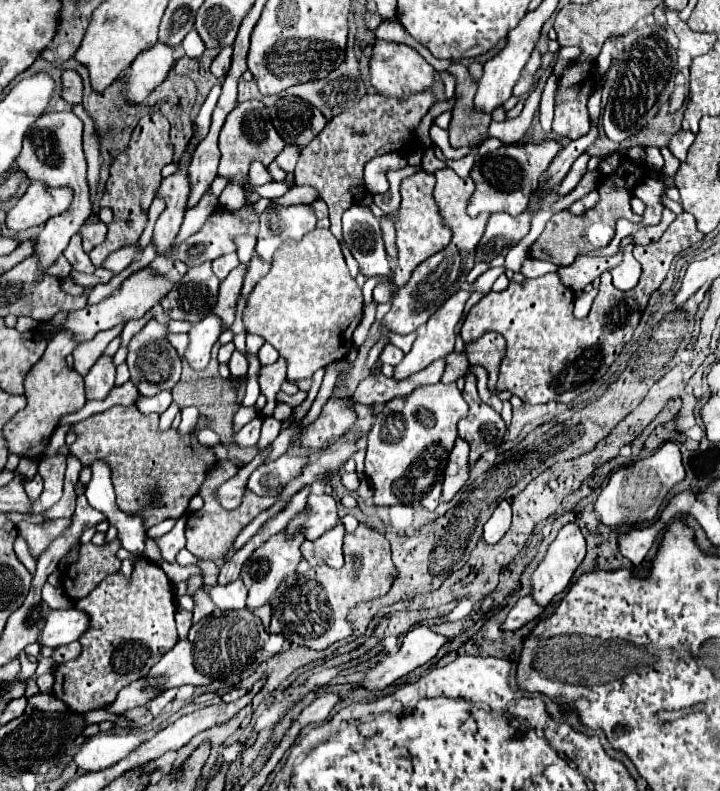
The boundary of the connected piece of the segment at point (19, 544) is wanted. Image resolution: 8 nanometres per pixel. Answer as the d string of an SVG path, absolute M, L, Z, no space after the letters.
M17 538L17 540L15 540L15 554L17 554L17 558L25 564L25 568L33 574L33 570L35 570L35 560L31 558L29 548L27 548L27 544L25 544L23 538Z

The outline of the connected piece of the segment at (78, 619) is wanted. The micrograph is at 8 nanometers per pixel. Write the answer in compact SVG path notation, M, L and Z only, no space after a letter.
M51 610L47 616L47 624L39 636L41 646L57 648L69 642L79 640L79 636L89 628L89 618L81 614L81 610Z

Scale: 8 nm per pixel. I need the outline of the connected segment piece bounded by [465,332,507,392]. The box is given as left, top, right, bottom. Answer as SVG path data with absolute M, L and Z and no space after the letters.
M487 332L479 340L467 344L465 348L467 348L467 360L471 364L481 364L487 370L489 390L497 392L495 384L497 384L497 376L499 376L499 366L507 352L505 338L501 338L501 334L497 334L497 332Z

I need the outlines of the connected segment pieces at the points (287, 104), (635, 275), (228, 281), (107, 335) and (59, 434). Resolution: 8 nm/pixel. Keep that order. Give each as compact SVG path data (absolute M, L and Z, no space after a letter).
M295 96L279 98L273 106L271 120L281 138L297 148L305 148L327 124L325 116L315 106Z
M625 246L623 250L623 262L611 270L613 276L613 286L617 290L631 290L637 286L639 276L641 276L641 264L633 258L631 254L633 246Z
M239 264L223 282L219 288L219 298L215 304L215 314L223 320L223 326L229 328L235 320L235 306L239 300L239 292L243 286L243 278L247 272L247 264Z
M117 326L113 330L107 330L107 332L101 332L97 334L93 340L89 342L83 342L83 346L77 346L77 350L73 350L73 358L75 358L75 370L81 374L81 376L87 376L87 372L91 370L91 366L99 360L99 356L103 354L103 350L107 348L107 344L119 336L119 332L123 330L123 326Z
M69 424L67 426L61 426L59 430L55 430L55 434L51 436L49 444L47 444L47 450L43 452L43 456L49 456L49 454L57 454L57 450L65 444L65 434L69 432Z

